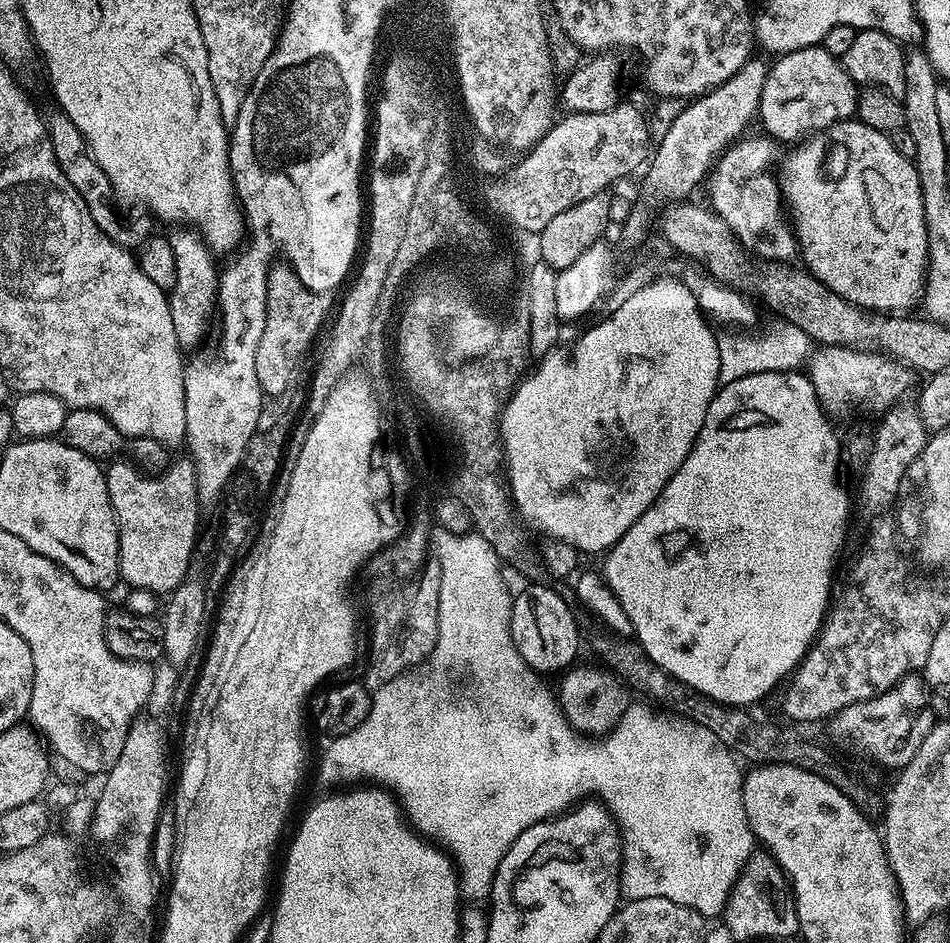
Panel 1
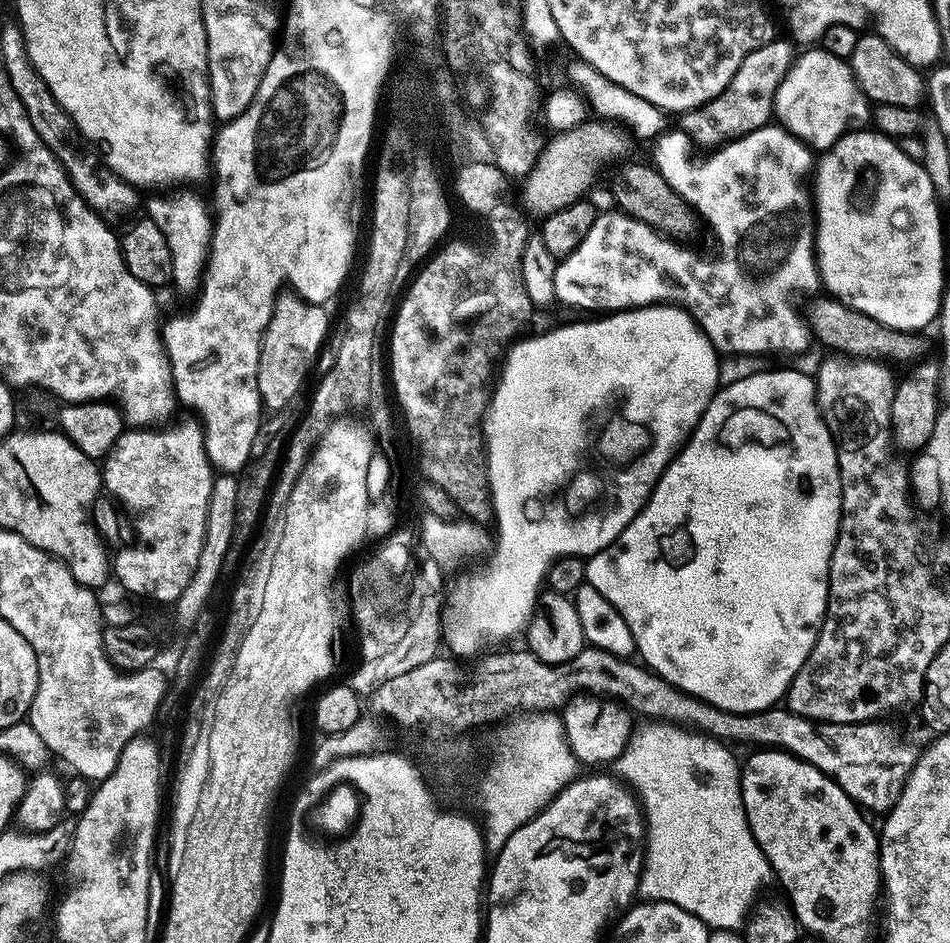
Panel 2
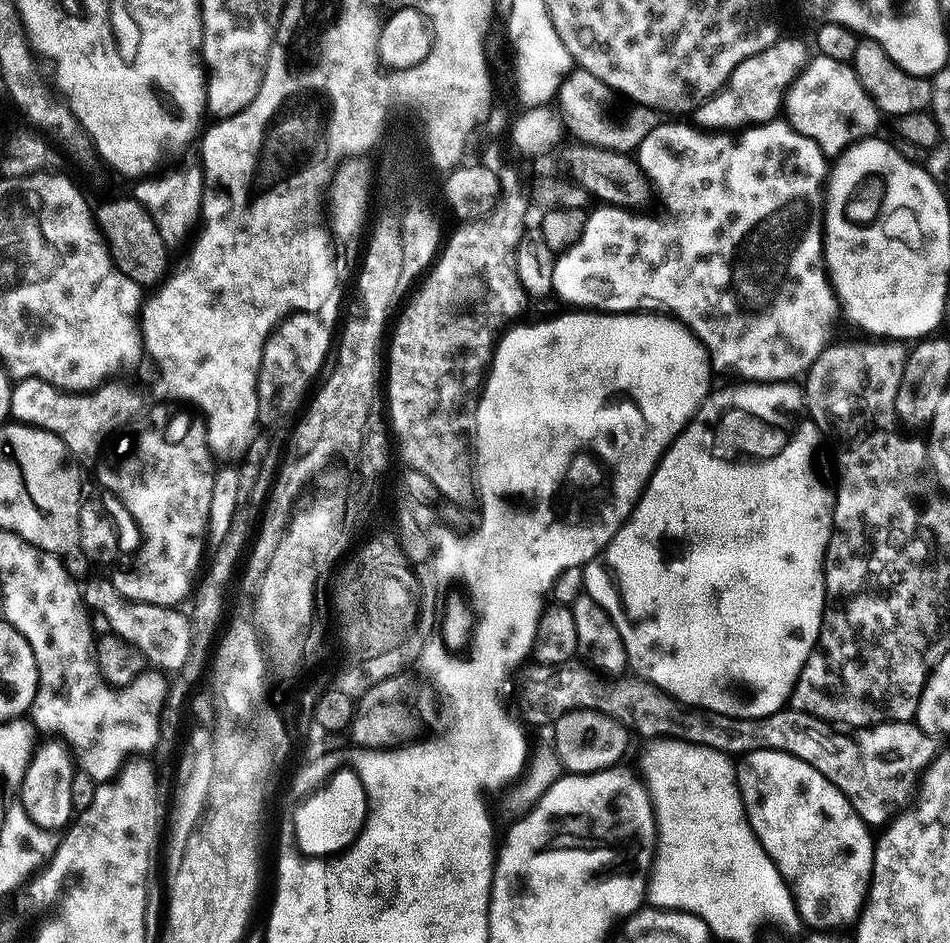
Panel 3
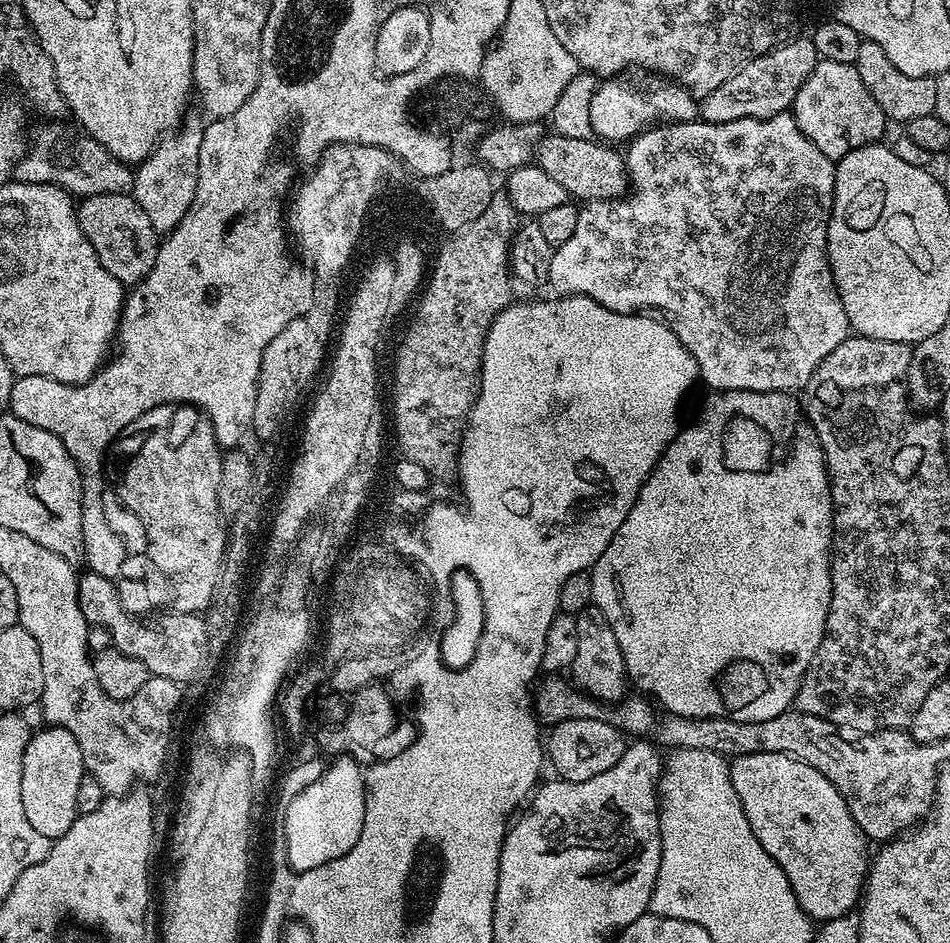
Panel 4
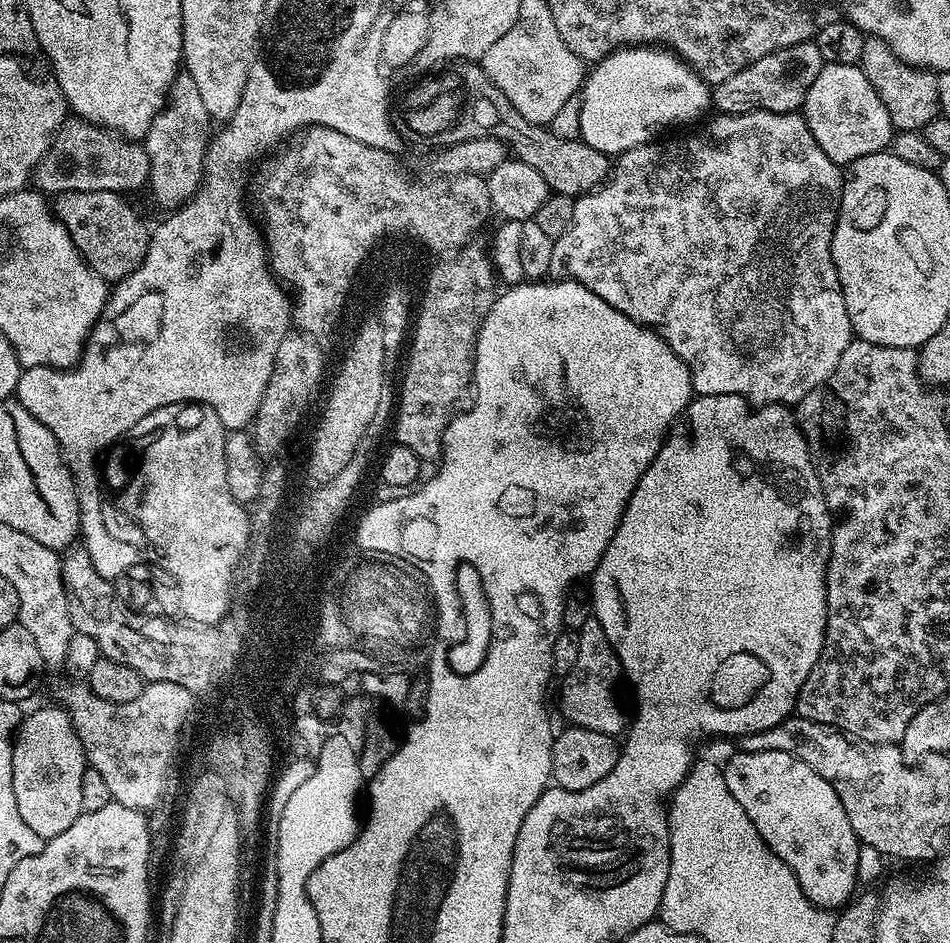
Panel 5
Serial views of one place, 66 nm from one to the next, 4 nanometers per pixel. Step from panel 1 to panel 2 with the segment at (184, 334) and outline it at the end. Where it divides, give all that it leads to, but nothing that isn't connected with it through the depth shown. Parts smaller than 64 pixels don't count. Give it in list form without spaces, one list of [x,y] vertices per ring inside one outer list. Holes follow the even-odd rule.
[[[178,190],[174,196],[164,196],[168,194],[156,194],[149,200],[146,208],[147,217],[158,226],[158,230],[165,235],[166,246],[170,248],[171,274],[173,289],[177,289],[182,295],[195,295],[203,283],[204,270],[207,268],[208,249],[211,248],[212,230],[214,227],[209,209],[208,212],[203,202],[190,190]]]

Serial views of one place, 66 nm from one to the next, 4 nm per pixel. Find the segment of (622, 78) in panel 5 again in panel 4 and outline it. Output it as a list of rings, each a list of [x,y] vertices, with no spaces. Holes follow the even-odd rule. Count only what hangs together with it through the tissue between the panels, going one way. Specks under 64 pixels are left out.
[[[608,78],[597,87],[590,103],[586,105],[586,117],[592,123],[597,137],[604,142],[633,139],[645,126],[653,122],[692,122],[698,116],[698,100],[686,88],[677,83],[664,82],[661,88],[652,88],[649,92],[639,92],[628,84],[619,84],[616,78]]]

